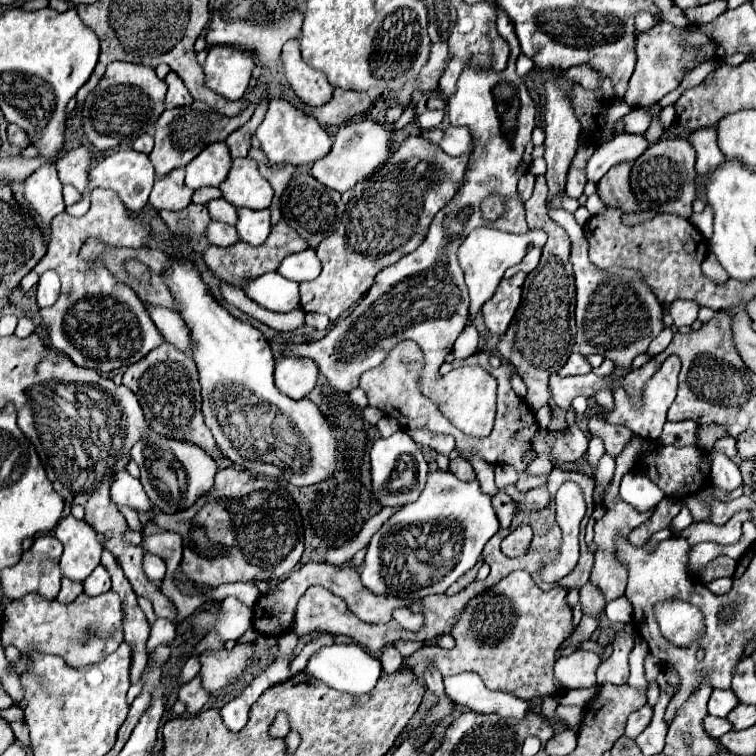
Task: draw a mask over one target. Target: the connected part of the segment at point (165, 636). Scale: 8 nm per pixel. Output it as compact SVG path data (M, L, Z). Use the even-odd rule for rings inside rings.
M157 620L151 628L151 636L149 636L149 642L147 642L147 652L155 650L161 644L171 646L173 640L175 640L175 634L177 634L177 630L171 624L171 620Z

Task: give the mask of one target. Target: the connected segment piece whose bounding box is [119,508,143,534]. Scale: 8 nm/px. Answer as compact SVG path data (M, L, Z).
M119 508L119 510L121 510L121 514L125 516L125 520L127 520L127 524L129 524L129 530L143 534L143 528L141 528L141 522L139 522L137 512L133 512L131 508Z

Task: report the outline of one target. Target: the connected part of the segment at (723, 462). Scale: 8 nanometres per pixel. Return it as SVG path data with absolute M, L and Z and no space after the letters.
M713 448L713 462L711 462L711 480L715 486L723 488L723 490L735 490L739 488L741 482L741 472L737 468L737 464L733 460L729 460L725 456L725 452Z

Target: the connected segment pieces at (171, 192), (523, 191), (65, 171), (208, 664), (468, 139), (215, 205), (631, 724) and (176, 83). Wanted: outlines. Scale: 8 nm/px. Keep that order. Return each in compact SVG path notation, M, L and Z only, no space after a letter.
M183 168L173 170L163 178L157 178L151 198L149 198L151 206L157 210L163 210L163 208L165 210L183 210L185 206L189 206L193 190L185 186L183 178L185 178Z
M527 172L527 174L519 180L519 196L521 196L523 200L529 200L531 192L533 192L533 180L535 180L535 176L533 176L531 172Z
M77 146L63 160L57 162L57 174L61 184L73 184L81 194L85 194L89 186L89 168L91 152L87 146Z
M237 644L231 652L229 650L205 650L201 652L199 664L199 676L201 676L201 686L207 692L213 692L221 686L225 686L231 678L237 678L251 662L253 648L245 644Z
M447 126L445 138L439 144L449 156L463 156L473 150L473 136L467 126Z
M217 198L217 200L211 200L207 204L209 208L209 214L213 220L219 220L219 222L225 222L225 224L237 224L237 208L233 204L229 204L227 200L223 198Z
M643 706L641 710L637 710L637 712L633 712L631 716L629 716L629 720L627 720L627 728L625 728L625 736L627 738L637 738L645 728L647 728L647 724L651 722L651 716L653 716L653 710L651 710L651 706Z
M169 72L167 78L165 78L165 82L167 82L167 86L169 86L169 90L167 90L167 100L165 100L165 104L167 104L169 108L193 102L193 96L189 94L187 86L183 84L183 80L181 80L175 72Z

